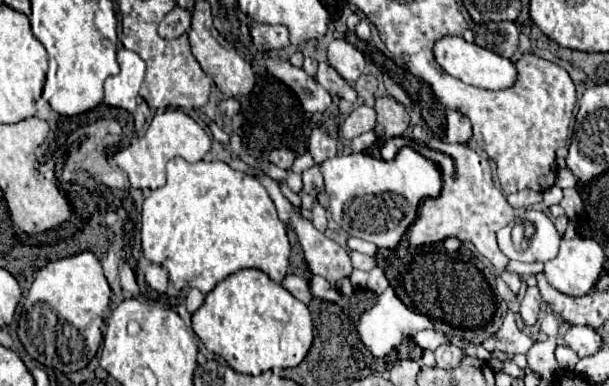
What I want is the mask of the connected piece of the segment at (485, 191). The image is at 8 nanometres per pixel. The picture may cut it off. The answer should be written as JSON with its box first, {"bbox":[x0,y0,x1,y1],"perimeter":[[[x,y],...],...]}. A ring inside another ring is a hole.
{"bbox":[382,137,514,271],"perimeter":[[[394,137],[394,139],[386,141],[386,145],[382,147],[382,159],[392,159],[402,147],[412,147],[414,151],[418,151],[426,159],[430,159],[434,163],[442,163],[442,175],[454,175],[454,178],[445,179],[442,193],[438,198],[428,197],[422,201],[422,205],[418,209],[418,217],[414,219],[414,223],[408,229],[408,241],[412,245],[438,243],[438,241],[444,241],[446,237],[456,237],[460,241],[472,241],[480,255],[484,255],[498,271],[504,271],[508,265],[508,259],[498,249],[496,231],[500,227],[504,227],[508,221],[514,221],[514,209],[508,205],[504,193],[494,187],[488,161],[484,157],[480,157],[468,145],[446,143],[446,141],[436,139],[436,137],[428,141],[428,147],[432,147],[432,149],[428,149],[426,145],[418,145],[406,137]],[[434,201],[438,201],[440,207],[434,207]]]}

